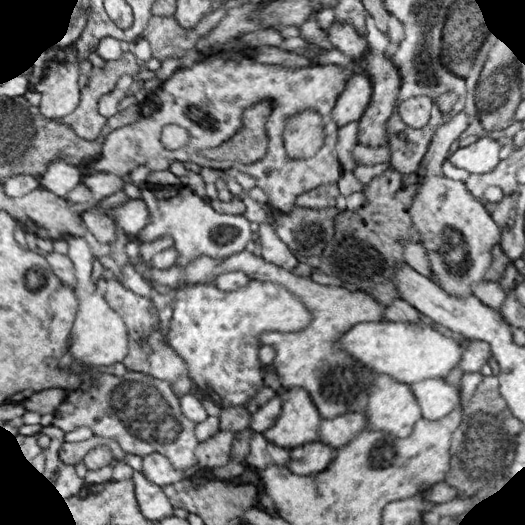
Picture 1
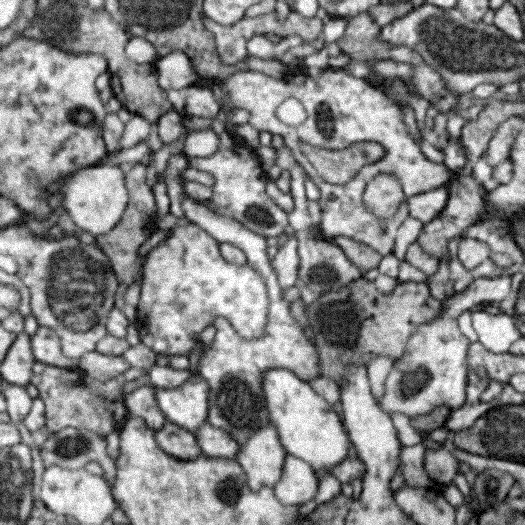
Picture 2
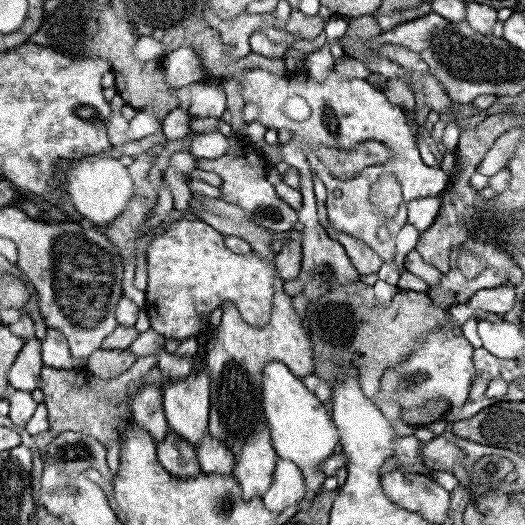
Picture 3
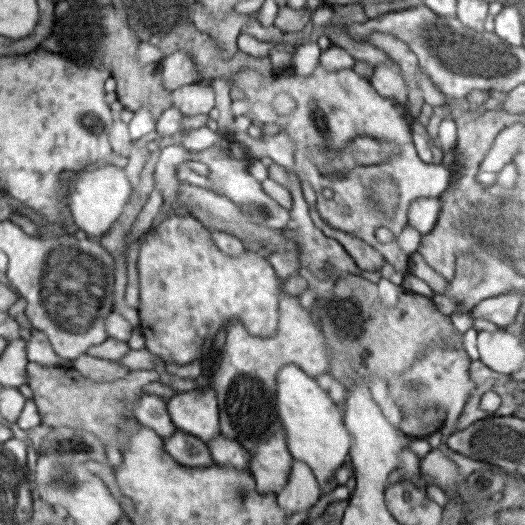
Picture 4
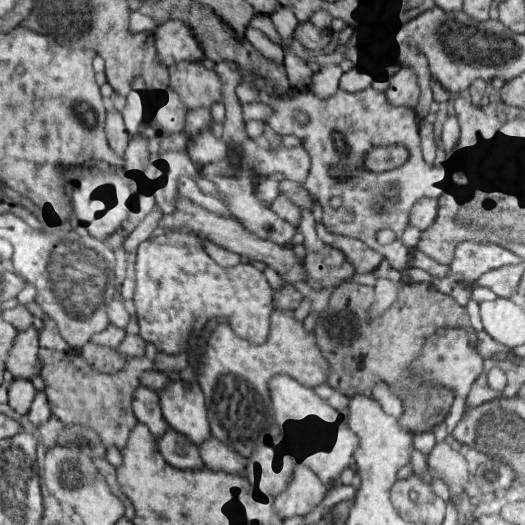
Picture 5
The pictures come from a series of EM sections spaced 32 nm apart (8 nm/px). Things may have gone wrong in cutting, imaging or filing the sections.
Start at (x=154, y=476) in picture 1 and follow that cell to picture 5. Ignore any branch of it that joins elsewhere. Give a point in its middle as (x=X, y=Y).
(x=50, y=338)

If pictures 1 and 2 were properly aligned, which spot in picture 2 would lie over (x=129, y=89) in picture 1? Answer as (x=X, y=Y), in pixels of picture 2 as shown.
(x=291, y=49)

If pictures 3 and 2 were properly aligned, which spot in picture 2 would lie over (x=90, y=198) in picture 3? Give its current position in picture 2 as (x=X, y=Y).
(x=90, y=213)

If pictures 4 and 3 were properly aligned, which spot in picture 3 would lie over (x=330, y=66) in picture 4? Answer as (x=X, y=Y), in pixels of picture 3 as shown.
(x=343, y=76)

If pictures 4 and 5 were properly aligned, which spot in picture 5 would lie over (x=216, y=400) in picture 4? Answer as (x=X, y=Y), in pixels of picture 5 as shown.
(x=204, y=395)

